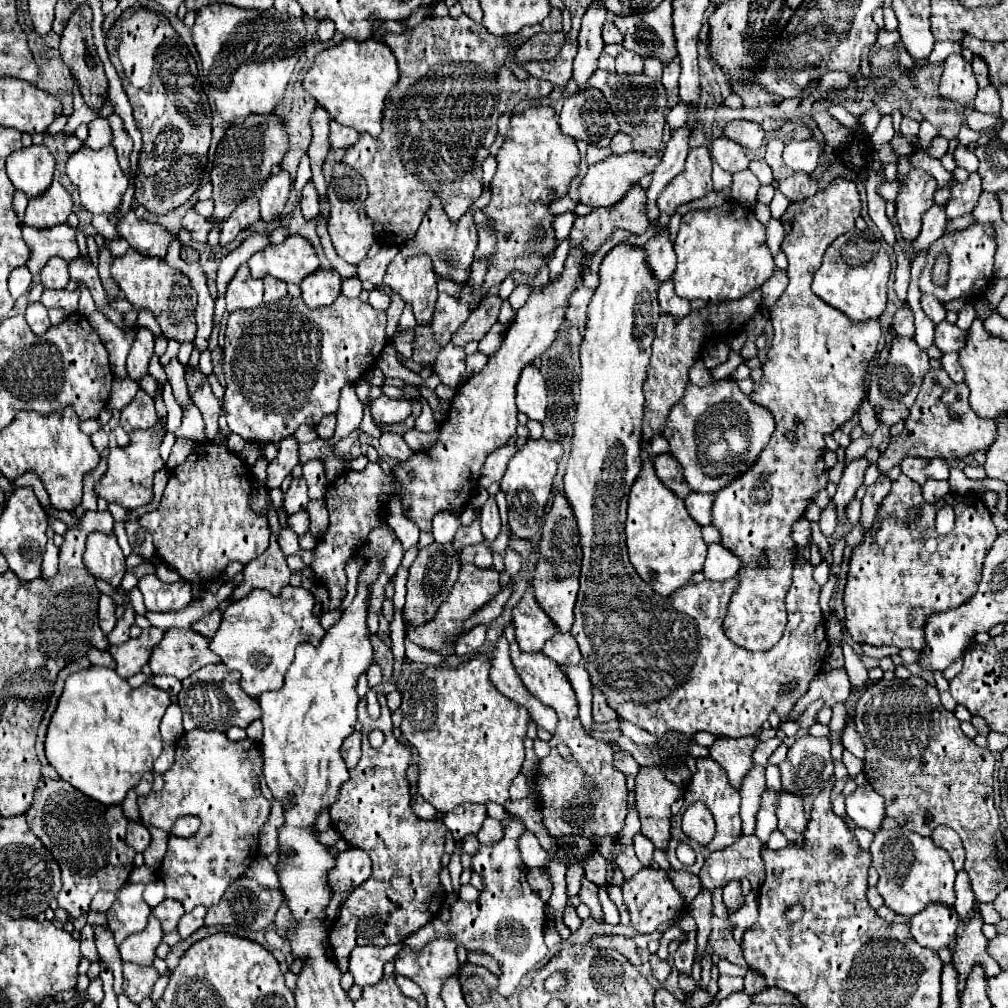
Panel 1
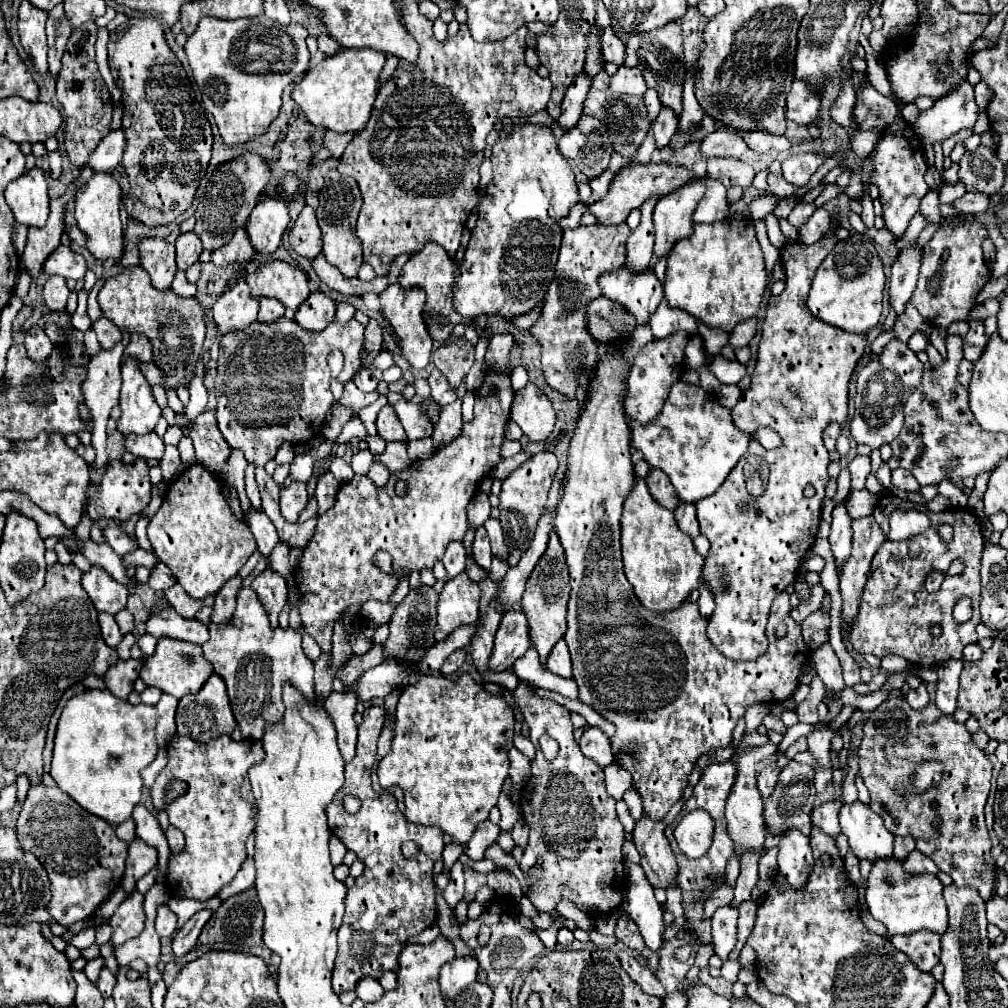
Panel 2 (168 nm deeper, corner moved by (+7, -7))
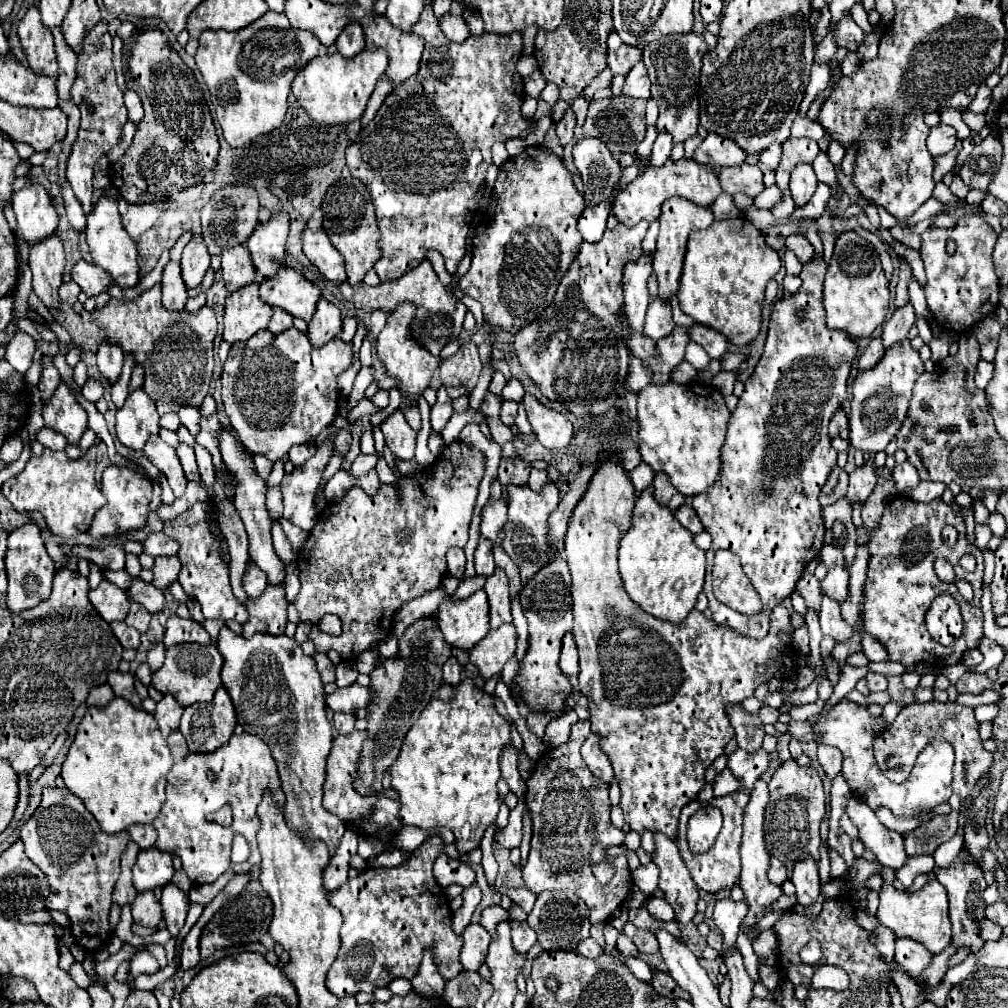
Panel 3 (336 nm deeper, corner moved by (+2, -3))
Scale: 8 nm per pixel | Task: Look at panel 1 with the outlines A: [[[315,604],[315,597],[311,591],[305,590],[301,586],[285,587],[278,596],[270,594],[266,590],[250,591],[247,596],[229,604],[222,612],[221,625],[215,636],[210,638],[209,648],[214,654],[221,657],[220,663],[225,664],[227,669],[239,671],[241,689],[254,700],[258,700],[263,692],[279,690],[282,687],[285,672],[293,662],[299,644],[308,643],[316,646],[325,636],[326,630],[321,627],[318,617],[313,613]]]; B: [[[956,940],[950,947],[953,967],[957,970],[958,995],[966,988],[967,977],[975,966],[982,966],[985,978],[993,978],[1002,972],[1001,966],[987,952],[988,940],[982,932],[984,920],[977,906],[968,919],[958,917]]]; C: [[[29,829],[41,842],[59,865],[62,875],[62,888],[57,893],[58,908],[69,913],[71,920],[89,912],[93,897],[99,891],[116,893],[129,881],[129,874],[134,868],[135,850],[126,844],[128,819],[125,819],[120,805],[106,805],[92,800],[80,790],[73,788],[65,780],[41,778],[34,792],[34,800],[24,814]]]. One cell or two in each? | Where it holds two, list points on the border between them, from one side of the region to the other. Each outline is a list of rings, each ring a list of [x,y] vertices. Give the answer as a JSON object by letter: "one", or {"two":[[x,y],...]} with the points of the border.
{"A":"one","B":"one","C":"one"}

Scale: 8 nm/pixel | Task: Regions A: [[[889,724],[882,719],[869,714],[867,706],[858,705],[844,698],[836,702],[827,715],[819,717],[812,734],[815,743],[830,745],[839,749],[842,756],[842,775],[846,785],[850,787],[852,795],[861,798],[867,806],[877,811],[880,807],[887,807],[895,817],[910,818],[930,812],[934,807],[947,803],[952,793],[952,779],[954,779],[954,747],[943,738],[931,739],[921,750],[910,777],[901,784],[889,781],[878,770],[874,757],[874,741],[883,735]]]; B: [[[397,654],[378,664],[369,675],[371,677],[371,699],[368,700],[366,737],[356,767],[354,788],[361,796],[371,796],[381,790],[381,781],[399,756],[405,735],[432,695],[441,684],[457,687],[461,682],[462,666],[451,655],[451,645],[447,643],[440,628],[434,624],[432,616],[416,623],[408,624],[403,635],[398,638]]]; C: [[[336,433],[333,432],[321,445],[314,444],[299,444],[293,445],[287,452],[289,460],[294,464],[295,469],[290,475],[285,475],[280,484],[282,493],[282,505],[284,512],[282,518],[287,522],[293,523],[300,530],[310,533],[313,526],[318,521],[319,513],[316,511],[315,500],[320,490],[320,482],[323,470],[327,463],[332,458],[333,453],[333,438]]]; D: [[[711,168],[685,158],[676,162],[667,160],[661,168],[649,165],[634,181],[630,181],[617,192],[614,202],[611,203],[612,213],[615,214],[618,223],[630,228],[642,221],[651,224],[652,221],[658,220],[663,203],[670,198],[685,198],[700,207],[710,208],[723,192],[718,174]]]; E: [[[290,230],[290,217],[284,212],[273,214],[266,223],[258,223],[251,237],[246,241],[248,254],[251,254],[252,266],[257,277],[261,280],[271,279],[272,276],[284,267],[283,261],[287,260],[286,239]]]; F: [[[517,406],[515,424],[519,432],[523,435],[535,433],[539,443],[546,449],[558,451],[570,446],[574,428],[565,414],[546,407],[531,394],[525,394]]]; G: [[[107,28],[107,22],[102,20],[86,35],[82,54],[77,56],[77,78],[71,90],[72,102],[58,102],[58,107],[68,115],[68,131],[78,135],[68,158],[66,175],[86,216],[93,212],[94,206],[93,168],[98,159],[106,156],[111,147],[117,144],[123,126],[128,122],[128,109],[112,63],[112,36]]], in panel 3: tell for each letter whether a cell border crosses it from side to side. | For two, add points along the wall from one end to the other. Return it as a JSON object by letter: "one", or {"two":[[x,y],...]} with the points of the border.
{"A":"one","B":{"two":[[451,655],[441,668],[441,680],[444,683]]},"C":{"two":[[316,446],[314,454],[296,467]]},"D":"one","E":"one","F":{"two":[[522,401],[526,417],[533,432]]},"G":{"two":[[73,101],[80,112],[78,134]]}}

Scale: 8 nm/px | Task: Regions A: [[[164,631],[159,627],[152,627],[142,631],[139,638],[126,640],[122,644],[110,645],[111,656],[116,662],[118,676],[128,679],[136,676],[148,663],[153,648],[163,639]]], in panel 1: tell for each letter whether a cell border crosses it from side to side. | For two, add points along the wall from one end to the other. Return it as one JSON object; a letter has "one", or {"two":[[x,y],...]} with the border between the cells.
{"A":"one"}

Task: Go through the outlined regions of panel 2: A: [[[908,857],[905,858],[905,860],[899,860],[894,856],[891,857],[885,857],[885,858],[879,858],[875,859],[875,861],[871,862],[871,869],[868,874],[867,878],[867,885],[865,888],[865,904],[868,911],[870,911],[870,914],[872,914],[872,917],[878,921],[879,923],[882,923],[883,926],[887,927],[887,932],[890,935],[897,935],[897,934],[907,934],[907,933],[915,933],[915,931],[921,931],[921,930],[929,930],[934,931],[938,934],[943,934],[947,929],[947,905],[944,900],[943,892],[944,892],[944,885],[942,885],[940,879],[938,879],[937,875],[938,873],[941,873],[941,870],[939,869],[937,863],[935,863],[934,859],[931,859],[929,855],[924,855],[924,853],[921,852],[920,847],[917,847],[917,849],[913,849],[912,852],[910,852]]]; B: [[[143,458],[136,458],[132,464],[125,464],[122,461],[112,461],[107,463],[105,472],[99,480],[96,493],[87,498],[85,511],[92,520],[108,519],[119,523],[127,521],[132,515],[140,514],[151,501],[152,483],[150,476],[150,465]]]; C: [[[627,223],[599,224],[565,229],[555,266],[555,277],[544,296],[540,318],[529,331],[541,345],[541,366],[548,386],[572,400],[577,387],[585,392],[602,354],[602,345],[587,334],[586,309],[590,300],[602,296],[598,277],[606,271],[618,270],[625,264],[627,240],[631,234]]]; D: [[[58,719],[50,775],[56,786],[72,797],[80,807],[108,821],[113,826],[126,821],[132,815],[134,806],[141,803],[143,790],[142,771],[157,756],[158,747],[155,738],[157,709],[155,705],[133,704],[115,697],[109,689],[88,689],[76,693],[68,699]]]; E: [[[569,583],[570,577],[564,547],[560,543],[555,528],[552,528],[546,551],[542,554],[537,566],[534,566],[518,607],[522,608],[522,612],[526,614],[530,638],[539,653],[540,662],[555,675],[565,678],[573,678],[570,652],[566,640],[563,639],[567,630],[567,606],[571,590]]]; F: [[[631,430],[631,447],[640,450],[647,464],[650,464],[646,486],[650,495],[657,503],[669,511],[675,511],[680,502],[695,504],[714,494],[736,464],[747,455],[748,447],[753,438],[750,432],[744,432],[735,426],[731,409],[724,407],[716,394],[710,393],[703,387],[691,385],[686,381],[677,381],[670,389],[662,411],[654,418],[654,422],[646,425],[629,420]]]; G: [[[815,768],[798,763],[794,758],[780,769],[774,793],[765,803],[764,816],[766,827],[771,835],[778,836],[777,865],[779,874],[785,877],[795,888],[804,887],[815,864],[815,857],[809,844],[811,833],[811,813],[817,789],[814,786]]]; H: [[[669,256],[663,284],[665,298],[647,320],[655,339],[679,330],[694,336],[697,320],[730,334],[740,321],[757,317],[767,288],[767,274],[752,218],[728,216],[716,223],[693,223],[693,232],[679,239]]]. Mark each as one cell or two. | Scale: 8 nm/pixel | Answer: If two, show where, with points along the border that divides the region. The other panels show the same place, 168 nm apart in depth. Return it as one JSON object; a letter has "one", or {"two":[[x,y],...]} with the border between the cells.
{"A":{"two":[[903,860],[904,868],[910,872],[928,872],[936,876]]},"B":"one","C":"one","D":"one","E":{"two":[[562,638],[551,648],[545,658],[545,663]]},"F":{"two":[[651,468],[655,466],[666,475],[681,501]]},"G":{"two":[[778,836],[784,830],[792,827],[801,830],[808,836]]},"H":{"two":[[665,297],[671,306],[684,310],[696,320]]}}

